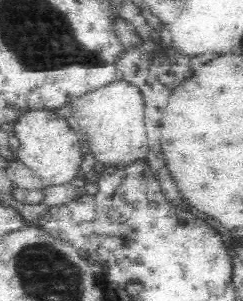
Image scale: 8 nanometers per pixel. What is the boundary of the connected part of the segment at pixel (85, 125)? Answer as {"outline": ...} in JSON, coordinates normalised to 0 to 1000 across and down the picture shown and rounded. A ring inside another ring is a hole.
{"outline":[[[473,266],[329,316],[300,349],[280,349],[267,375],[346,465],[346,485],[362,485],[395,522],[391,561],[473,542],[531,545],[605,515],[597,336],[572,286]]]}

